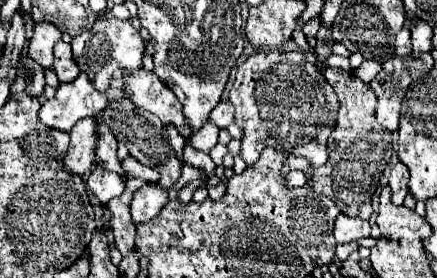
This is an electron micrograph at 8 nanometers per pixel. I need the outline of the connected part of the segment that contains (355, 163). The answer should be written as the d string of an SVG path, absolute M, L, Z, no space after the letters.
M323 69L323 75L335 89L341 101L341 109L337 117L337 127L329 135L329 161L323 167L313 167L313 171L309 173L309 183L315 189L315 193L329 197L347 217L369 219L373 213L371 197L393 153L391 133L375 121L377 99L373 89L367 83L363 83L353 71Z

